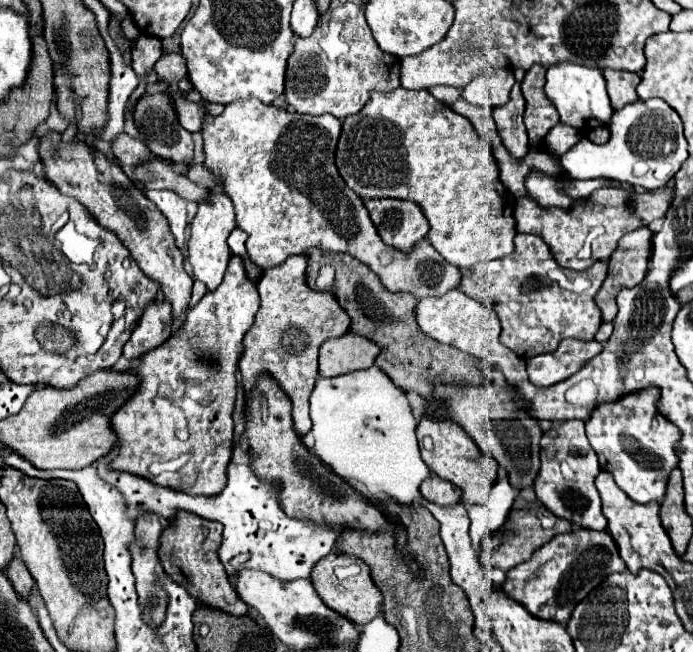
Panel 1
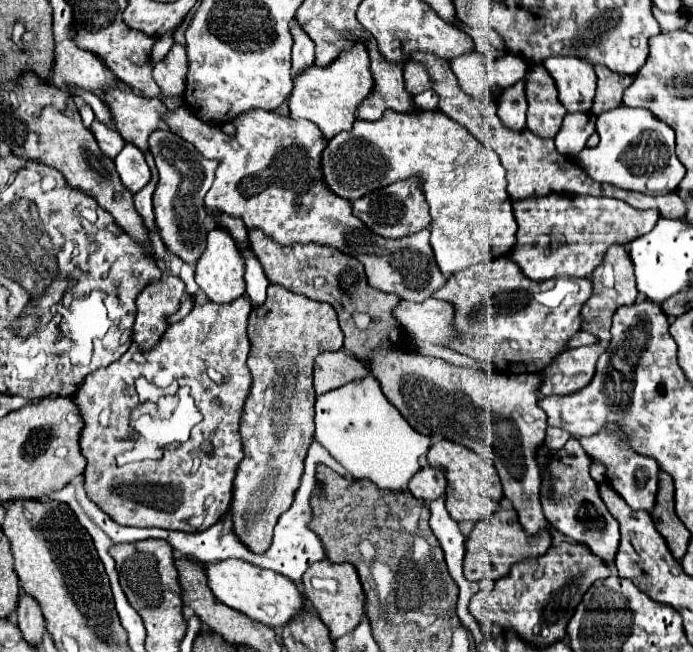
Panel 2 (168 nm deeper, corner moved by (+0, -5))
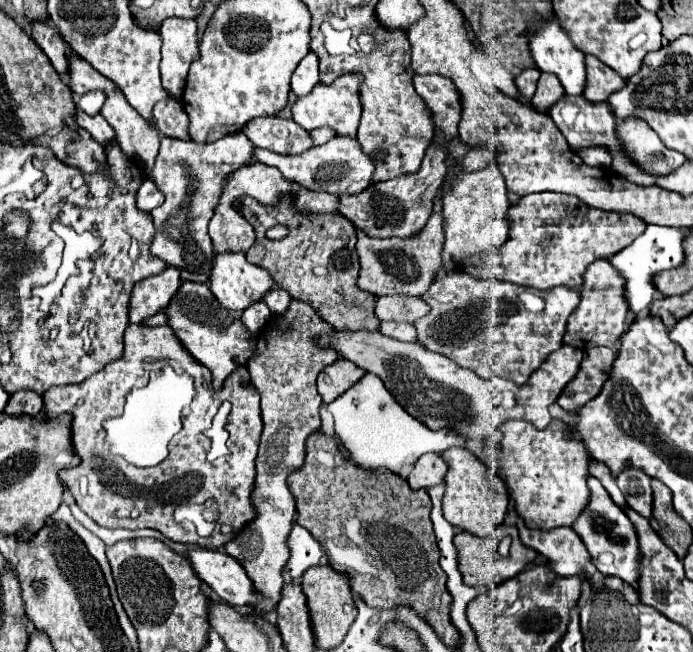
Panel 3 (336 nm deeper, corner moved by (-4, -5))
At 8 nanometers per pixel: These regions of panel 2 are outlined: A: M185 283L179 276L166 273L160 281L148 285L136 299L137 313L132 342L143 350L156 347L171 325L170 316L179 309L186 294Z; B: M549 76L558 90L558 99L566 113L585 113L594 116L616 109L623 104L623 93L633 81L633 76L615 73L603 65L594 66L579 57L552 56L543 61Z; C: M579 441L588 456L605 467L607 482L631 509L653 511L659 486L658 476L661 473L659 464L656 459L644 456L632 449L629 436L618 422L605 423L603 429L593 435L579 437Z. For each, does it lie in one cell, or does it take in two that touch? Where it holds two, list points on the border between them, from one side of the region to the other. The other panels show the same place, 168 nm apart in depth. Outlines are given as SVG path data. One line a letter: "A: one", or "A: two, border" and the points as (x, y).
A: one
B: two, border (595, 66), (593, 68), (596, 75), (596, 88), (591, 106), (592, 113)
C: one

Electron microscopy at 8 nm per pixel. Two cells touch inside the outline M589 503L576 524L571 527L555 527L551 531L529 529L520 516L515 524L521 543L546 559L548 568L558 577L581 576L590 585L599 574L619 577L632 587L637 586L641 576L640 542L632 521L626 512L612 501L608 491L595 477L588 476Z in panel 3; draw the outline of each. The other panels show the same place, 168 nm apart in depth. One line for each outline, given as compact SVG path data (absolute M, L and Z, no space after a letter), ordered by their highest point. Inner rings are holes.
M588 476L587 482L591 492L589 503L573 525L574 531L588 548L592 563L601 574L619 577L636 587L641 576L641 550L636 529L625 510L616 506L598 479Z
M520 516L517 518L515 526L518 528L521 543L526 547L530 547L530 549L534 549L536 554L542 555L542 557L546 559L548 568L551 569L554 574L558 575L558 577L581 576L583 583L590 585L596 576L599 576L600 572L593 565L588 548L585 548L583 541L577 536L574 528L555 527L555 529L551 529L551 531L529 529Z

